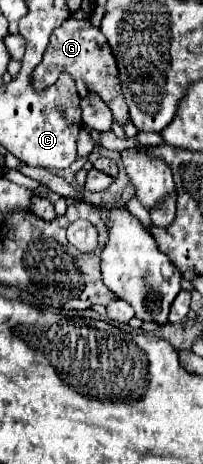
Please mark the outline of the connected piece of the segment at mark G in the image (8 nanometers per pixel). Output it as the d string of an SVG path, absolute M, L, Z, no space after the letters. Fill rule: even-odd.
M70 17L68 21L64 21L62 27L58 27L52 35L50 35L50 43L46 47L46 53L40 61L40 65L34 69L32 73L32 85L36 89L46 89L50 85L54 85L60 77L60 73L68 73L74 81L84 81L90 93L96 93L114 113L114 119L124 127L130 121L130 113L128 113L128 105L124 101L124 95L120 91L120 77L118 77L118 67L116 67L116 57L112 53L112 47L108 43L108 39L104 37L104 33L100 31L100 27L92 25L90 19L74 19Z

